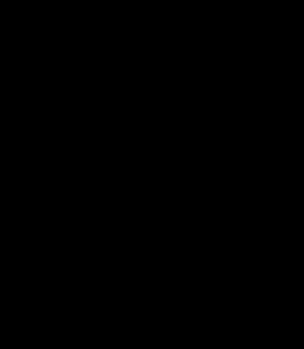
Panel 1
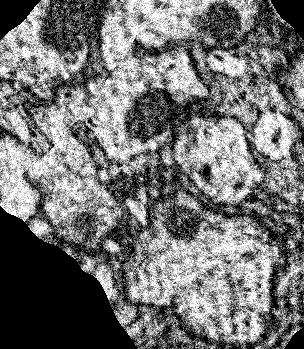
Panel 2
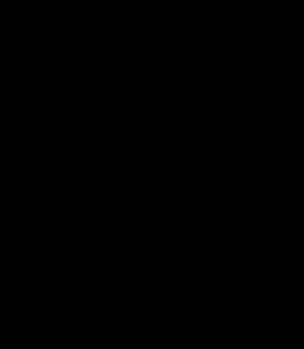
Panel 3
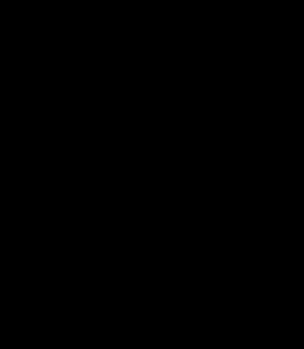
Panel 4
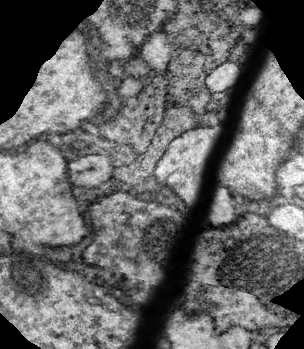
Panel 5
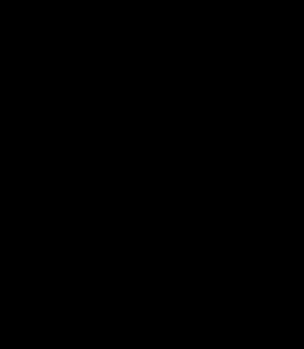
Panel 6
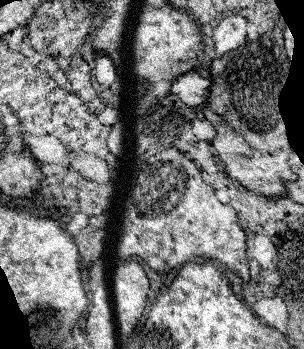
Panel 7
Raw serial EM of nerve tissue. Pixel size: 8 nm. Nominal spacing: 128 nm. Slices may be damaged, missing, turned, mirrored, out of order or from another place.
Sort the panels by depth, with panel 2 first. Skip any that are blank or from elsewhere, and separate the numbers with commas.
2, 7, 5

